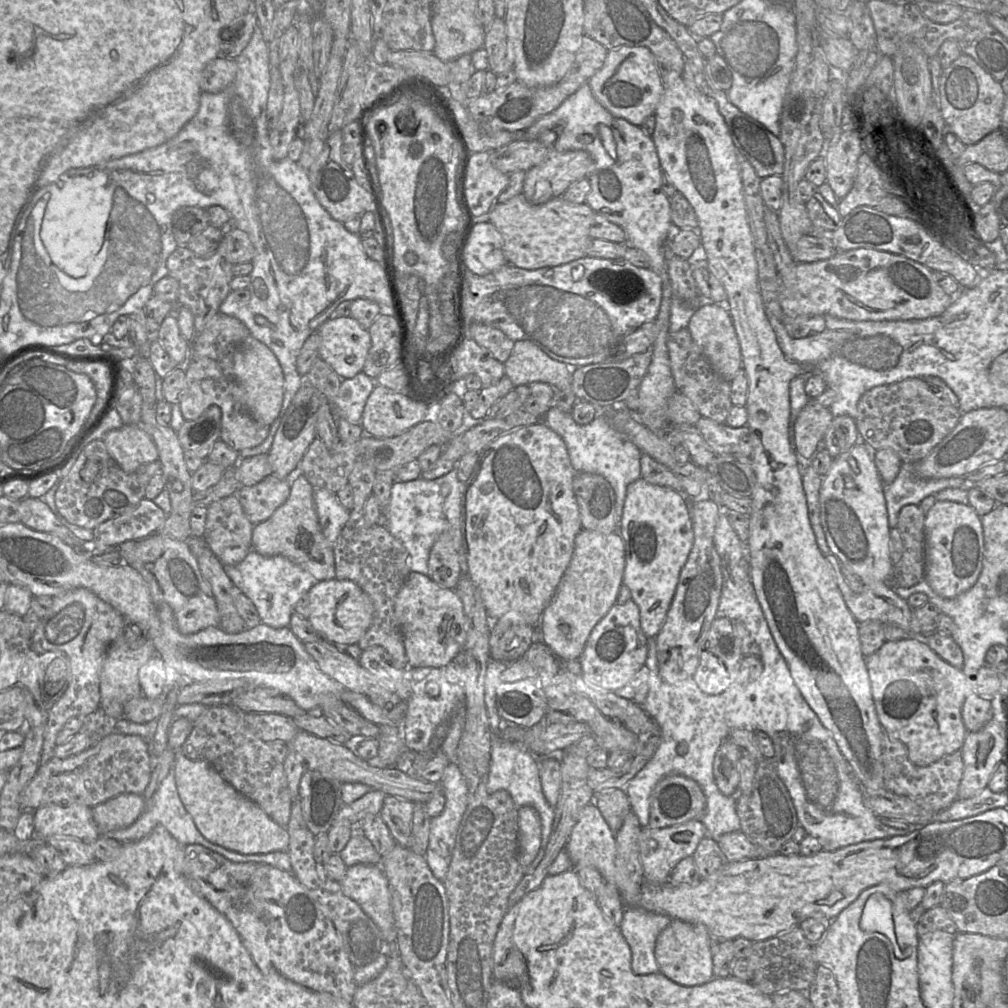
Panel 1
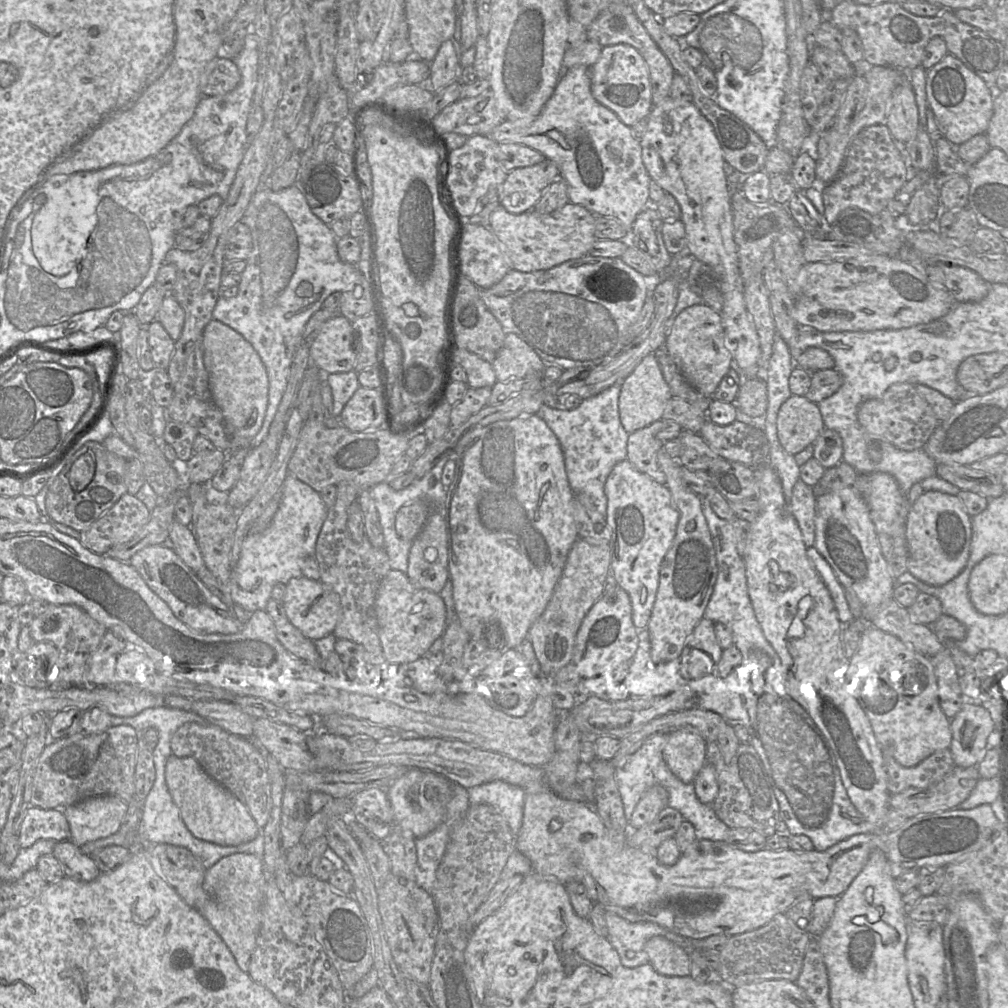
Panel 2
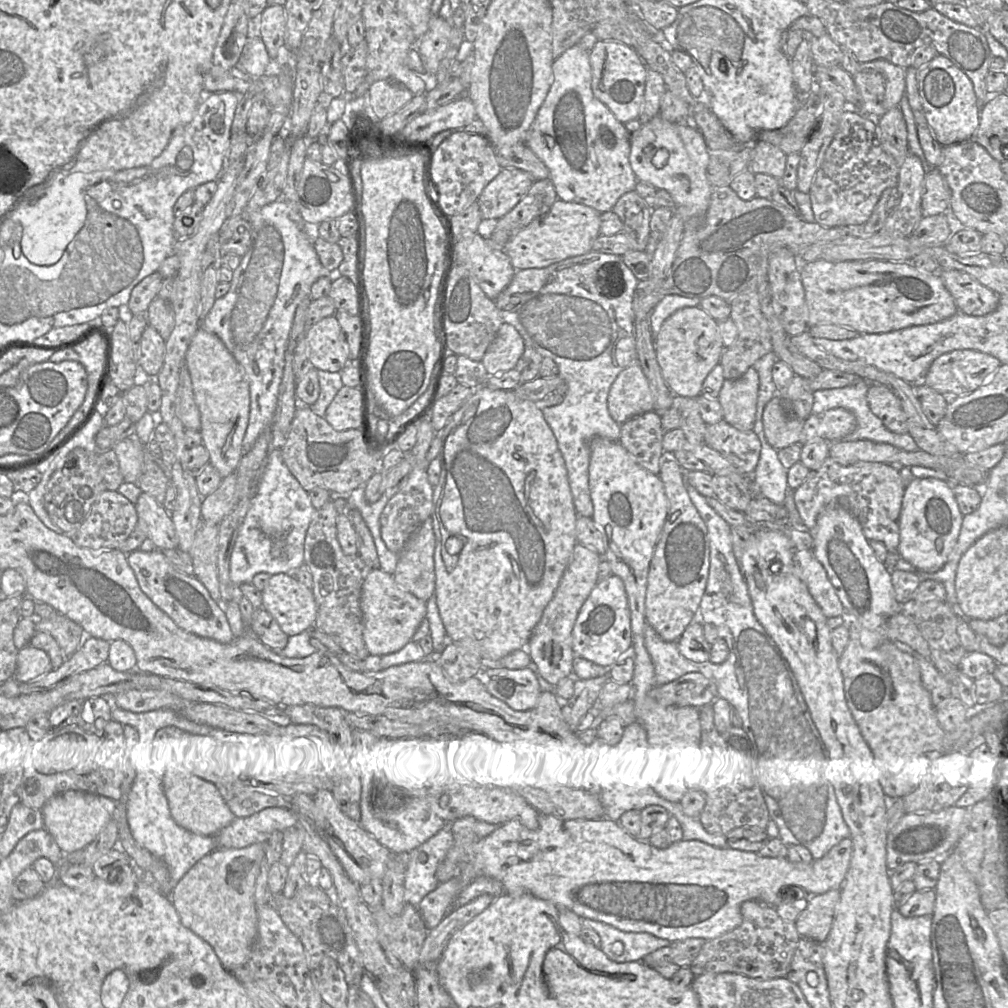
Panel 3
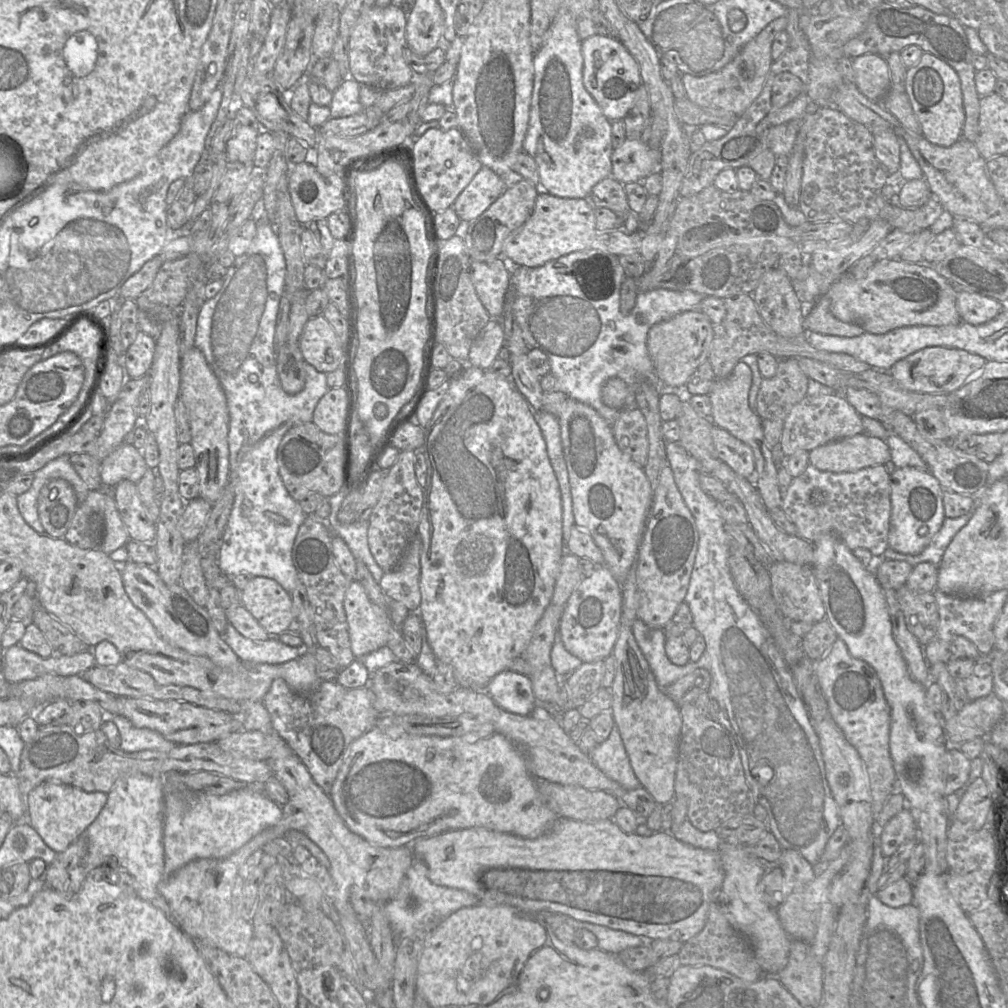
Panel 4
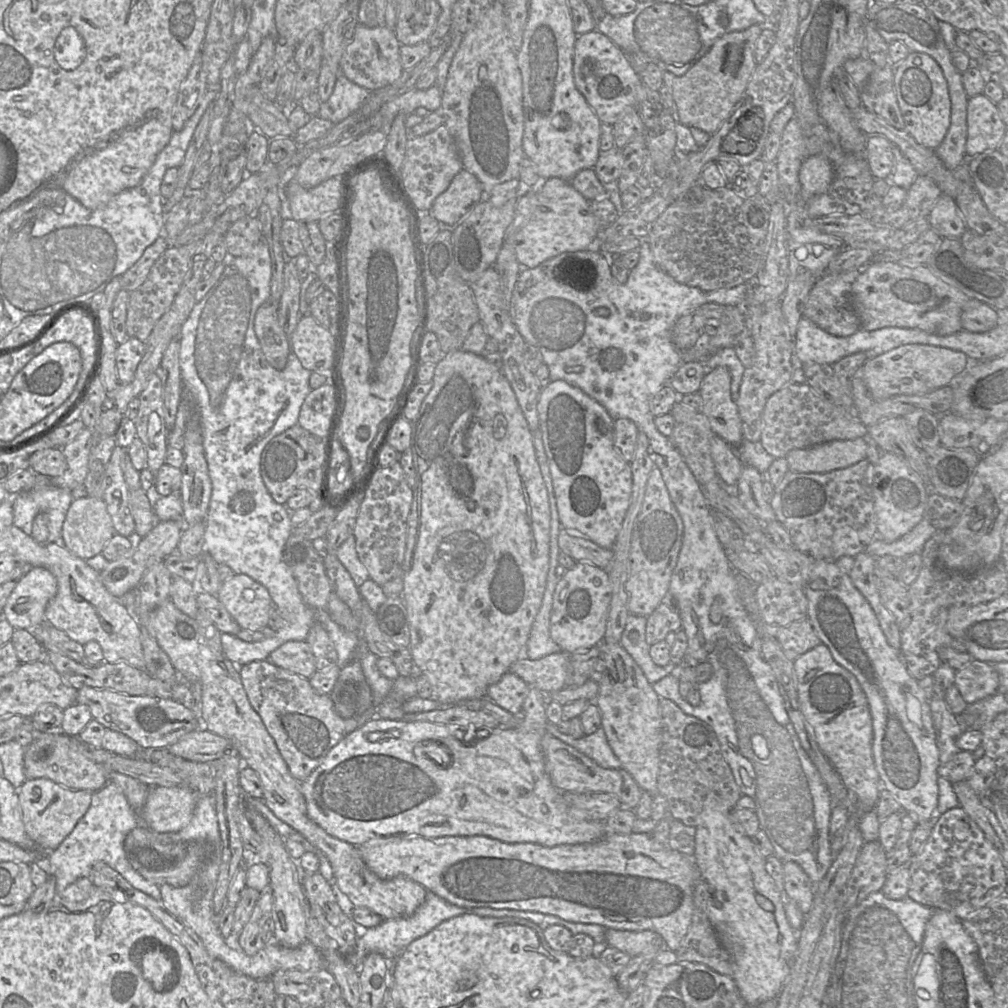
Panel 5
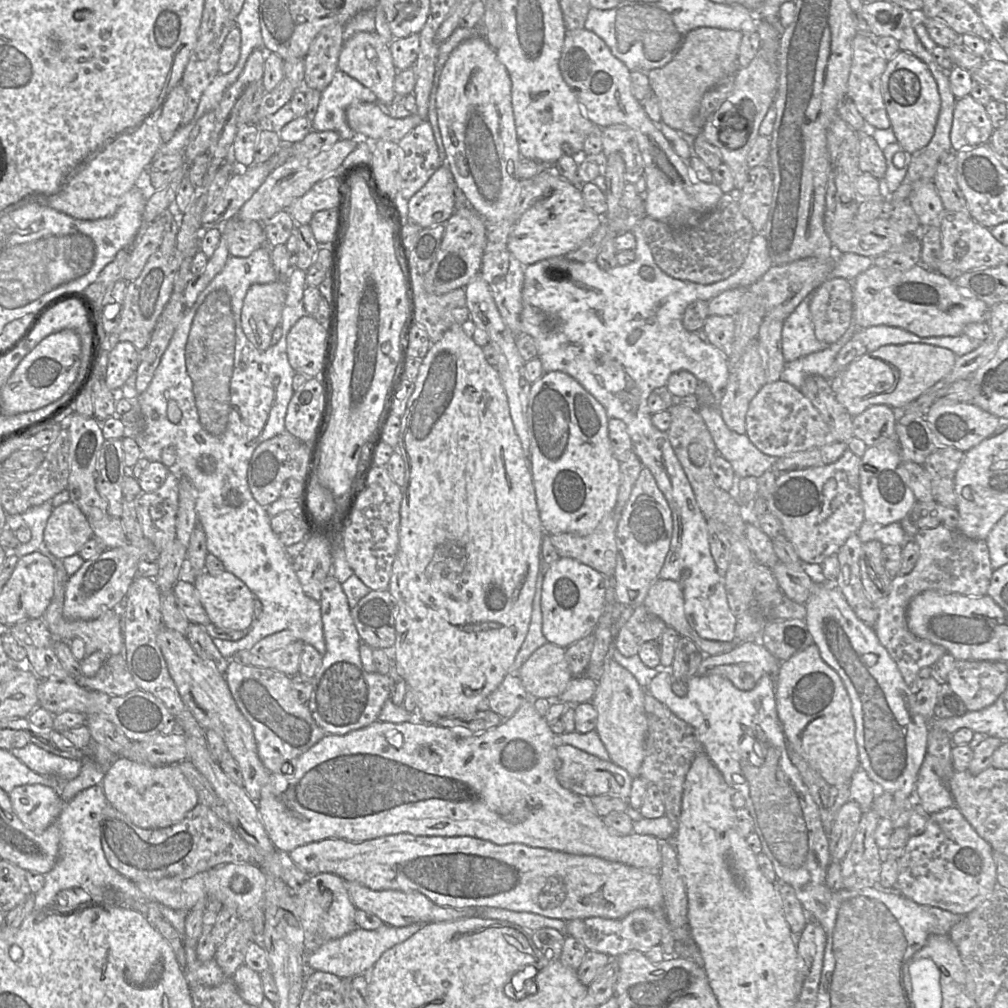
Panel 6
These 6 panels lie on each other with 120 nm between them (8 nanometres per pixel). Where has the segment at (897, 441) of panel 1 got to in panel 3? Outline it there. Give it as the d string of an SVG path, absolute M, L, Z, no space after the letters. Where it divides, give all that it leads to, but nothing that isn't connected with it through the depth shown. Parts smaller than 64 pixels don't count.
M870 384L867 402L871 412L888 430L899 434L908 433L906 415L900 401L886 386Z

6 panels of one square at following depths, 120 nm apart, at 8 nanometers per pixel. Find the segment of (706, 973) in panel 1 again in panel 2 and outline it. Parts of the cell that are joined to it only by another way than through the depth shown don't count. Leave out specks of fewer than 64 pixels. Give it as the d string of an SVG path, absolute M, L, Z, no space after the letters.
M655 936L645 946L649 964L664 976L689 976L691 960L689 954L676 943L663 936Z

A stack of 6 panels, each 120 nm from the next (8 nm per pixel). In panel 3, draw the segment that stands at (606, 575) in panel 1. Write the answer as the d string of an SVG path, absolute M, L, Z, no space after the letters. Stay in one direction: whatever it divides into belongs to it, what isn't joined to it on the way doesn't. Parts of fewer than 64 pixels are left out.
M576 543L555 595L529 639L526 651L531 661L537 666L540 675L552 685L573 675L573 627L581 607L599 582L598 570L602 559L604 558L593 550Z

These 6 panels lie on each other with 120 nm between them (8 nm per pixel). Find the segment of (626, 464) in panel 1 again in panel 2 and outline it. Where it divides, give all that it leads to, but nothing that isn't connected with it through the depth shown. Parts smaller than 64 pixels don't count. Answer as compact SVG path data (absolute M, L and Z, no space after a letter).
M616 383L593 397L583 399L573 410L554 409L543 405L537 414L559 441L570 488L574 494L589 495L604 515L607 512L605 482L614 466L627 459L629 433L622 426L619 417L620 390L621 384Z

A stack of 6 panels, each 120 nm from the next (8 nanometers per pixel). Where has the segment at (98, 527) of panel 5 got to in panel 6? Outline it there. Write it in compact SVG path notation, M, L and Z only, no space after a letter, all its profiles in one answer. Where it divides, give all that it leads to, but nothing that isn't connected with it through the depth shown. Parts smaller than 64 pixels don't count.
M72 502L63 503L54 508L44 529L43 547L55 559L77 555L90 539L94 538L93 530L83 512Z

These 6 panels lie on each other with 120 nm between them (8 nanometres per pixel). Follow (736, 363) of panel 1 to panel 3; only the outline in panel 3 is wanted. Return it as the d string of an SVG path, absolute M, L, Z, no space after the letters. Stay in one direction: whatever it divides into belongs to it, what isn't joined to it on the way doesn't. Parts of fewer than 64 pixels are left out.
M700 306L676 311L663 323L655 337L657 362L669 391L689 398L700 396L702 384L710 371L719 364L724 348L719 322Z

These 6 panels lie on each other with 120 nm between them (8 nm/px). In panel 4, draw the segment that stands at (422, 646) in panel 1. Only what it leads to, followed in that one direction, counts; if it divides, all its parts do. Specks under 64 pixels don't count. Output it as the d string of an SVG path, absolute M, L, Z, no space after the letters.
M352 581L346 590L344 609L355 658L386 646L390 628L393 627L388 612L370 601L358 581Z

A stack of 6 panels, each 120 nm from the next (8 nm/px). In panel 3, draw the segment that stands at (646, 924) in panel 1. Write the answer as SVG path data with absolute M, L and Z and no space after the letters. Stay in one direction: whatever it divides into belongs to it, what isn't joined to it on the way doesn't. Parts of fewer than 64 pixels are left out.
M580 917L582 927L595 930L600 936L600 949L618 963L641 961L647 954L670 947L671 942L647 932L626 932L604 922Z

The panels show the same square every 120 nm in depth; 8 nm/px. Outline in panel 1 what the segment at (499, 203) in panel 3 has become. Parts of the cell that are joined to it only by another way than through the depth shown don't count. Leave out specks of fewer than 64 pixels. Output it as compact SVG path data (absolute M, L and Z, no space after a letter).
M584 150L549 151L545 159L525 172L522 195L531 205L560 197L569 186L587 178L594 160Z

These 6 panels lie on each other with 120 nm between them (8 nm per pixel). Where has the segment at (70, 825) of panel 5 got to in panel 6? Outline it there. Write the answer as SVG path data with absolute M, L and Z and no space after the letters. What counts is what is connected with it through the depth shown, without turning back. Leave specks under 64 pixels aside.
M42 784L20 785L8 795L15 814L35 833L55 823L65 804L59 789Z

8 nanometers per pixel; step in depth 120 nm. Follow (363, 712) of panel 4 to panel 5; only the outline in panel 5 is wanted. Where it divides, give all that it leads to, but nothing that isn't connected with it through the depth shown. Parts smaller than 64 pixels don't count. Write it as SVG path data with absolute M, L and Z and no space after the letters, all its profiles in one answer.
M268 660L254 661L238 667L250 704L273 737L291 775L300 782L321 764L341 739L377 717L377 705L373 712L366 712L358 718L340 717L334 710L330 695L317 693L307 678L278 667Z

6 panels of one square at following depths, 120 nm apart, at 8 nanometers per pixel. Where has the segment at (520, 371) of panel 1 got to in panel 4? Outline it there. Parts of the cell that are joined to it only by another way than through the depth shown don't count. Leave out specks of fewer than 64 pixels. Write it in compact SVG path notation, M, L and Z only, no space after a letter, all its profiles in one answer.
M491 319L474 340L469 351L468 365L488 370L503 347L505 347L505 335L502 324L499 319Z

